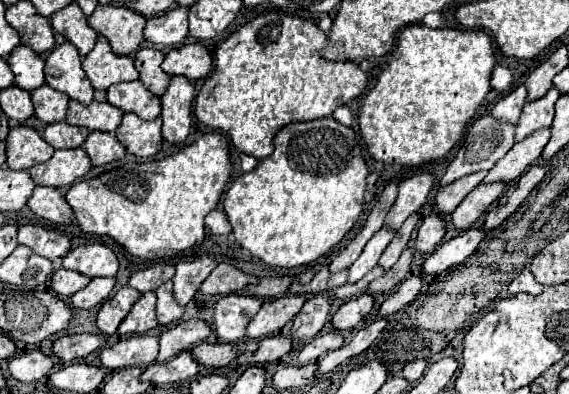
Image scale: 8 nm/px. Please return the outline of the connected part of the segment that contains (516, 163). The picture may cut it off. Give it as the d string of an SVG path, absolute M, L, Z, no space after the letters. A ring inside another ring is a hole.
M541 129L529 137L525 137L525 141L515 143L509 153L495 163L495 167L487 173L487 177L483 179L483 183L511 183L517 177L521 177L539 157L543 147L549 141L549 129Z

